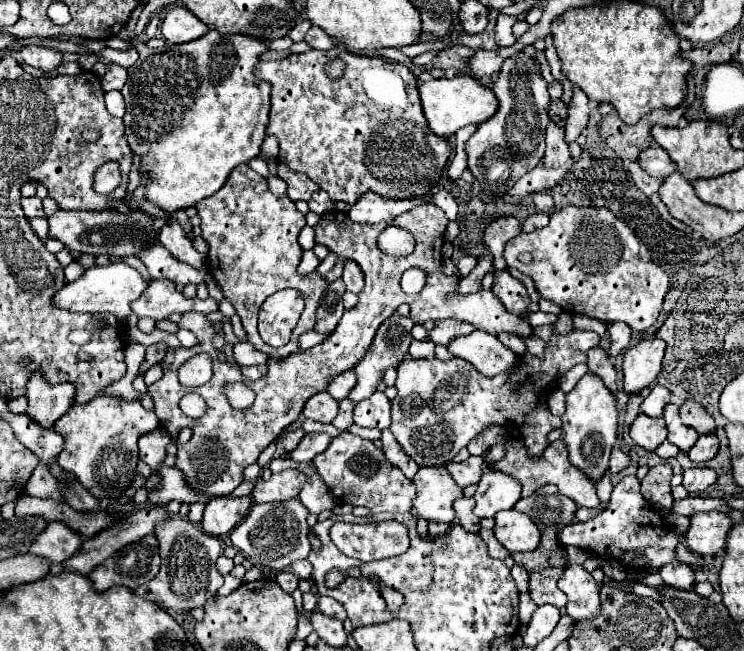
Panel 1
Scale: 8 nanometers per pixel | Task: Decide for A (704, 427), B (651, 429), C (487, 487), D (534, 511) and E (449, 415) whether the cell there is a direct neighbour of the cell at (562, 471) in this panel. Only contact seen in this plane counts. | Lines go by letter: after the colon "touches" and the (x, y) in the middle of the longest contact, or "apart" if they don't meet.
A: apart
B: apart
C: touches (510, 476)
D: touches (558, 490)
E: touches (526, 451)

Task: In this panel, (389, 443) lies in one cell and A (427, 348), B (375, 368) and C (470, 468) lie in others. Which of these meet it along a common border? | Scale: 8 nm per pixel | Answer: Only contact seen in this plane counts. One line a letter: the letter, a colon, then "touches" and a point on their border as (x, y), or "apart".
A: apart
B: apart
C: apart

